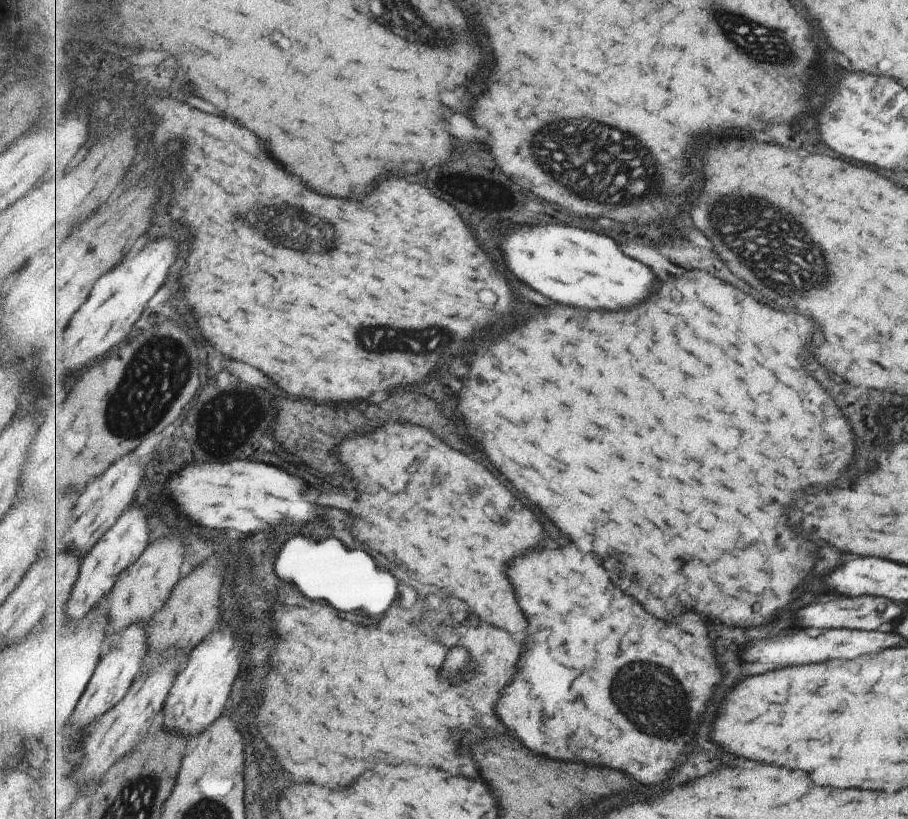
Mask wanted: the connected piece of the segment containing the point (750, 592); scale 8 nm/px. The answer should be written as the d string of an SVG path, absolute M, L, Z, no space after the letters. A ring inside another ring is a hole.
M691 270L685 276L671 276L669 280L661 280L661 290L657 290L657 294L653 294L653 298L649 298L649 302L641 302L641 306L633 306L633 310L615 310L615 312L607 312L607 310L583 310L573 308L573 306L547 306L541 308L541 312L537 316L527 318L521 326L517 326L513 332L503 334L501 338L493 338L491 342L481 342L477 346L475 358L471 362L471 376L465 382L461 394L459 394L459 406L457 410L463 414L469 434L479 442L479 446L485 450L485 454L489 456L489 460L495 464L495 468L511 482L513 486L529 496L529 500L539 506L541 510L545 508L545 514L559 526L559 530L571 538L571 542L575 542L575 546L583 552L593 552L597 554L597 558L605 558L605 562L609 562L609 570L613 570L613 578L617 578L617 586L621 586L621 590L629 590L629 594L637 594L637 598L641 598L641 602L645 602L645 606L649 606L651 614L657 614L659 618L677 618L677 614L681 614L681 610L701 610L701 614L709 614L709 618L721 618L721 622L727 624L735 624L735 626L745 626L745 630L749 630L749 624L757 624L757 626L769 626L769 622L773 622L773 618L777 618L777 610L779 608L789 608L789 606L809 606L809 602L813 602L813 598L817 598L817 594L813 594L813 570L817 570L817 542L809 544L805 540L801 540L789 526L789 518L787 518L787 508L795 502L795 494L803 494L805 488L809 488L811 484L827 484L837 480L847 462L851 460L851 452L853 452L853 434L849 430L847 420L841 416L841 412L837 410L837 406L833 404L833 400L823 392L823 388L813 380L813 376L807 374L807 370L803 368L799 356L801 350L807 346L809 334L813 332L813 322L797 312L779 312L773 310L771 306L757 302L755 298L751 298L749 294L745 294L743 290L735 288L733 284L723 282L721 278L713 276L711 272L701 272L701 270ZM765 504L767 504L767 562L765 562Z

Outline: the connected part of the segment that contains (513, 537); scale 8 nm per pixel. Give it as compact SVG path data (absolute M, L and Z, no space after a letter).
M391 420L383 426L385 430L377 430L377 434L369 434L369 438L347 438L345 446L341 446L341 454L345 454L345 462L353 466L357 482L361 482L361 486L369 486L369 494L361 490L355 502L357 508L349 512L353 516L353 536L373 550L385 554L391 562L407 566L409 576L421 584L431 584L453 592L457 598L465 600L483 621L487 620L507 632L525 632L527 618L517 602L511 582L507 580L505 562L541 544L545 530L537 514L487 466L447 446L431 430L399 420Z

